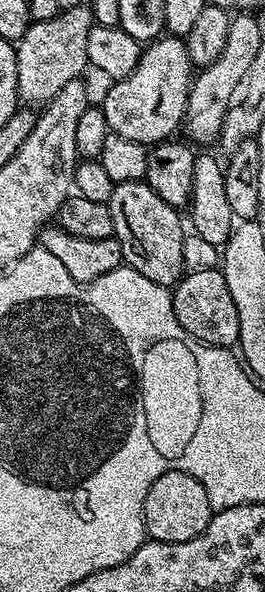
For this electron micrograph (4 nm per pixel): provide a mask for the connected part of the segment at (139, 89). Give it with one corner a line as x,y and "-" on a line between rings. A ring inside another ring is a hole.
161,37
145,46
135,69
124,79
117,79
104,95
102,106
111,134
145,145
163,143
185,122
189,87
194,68
184,39

